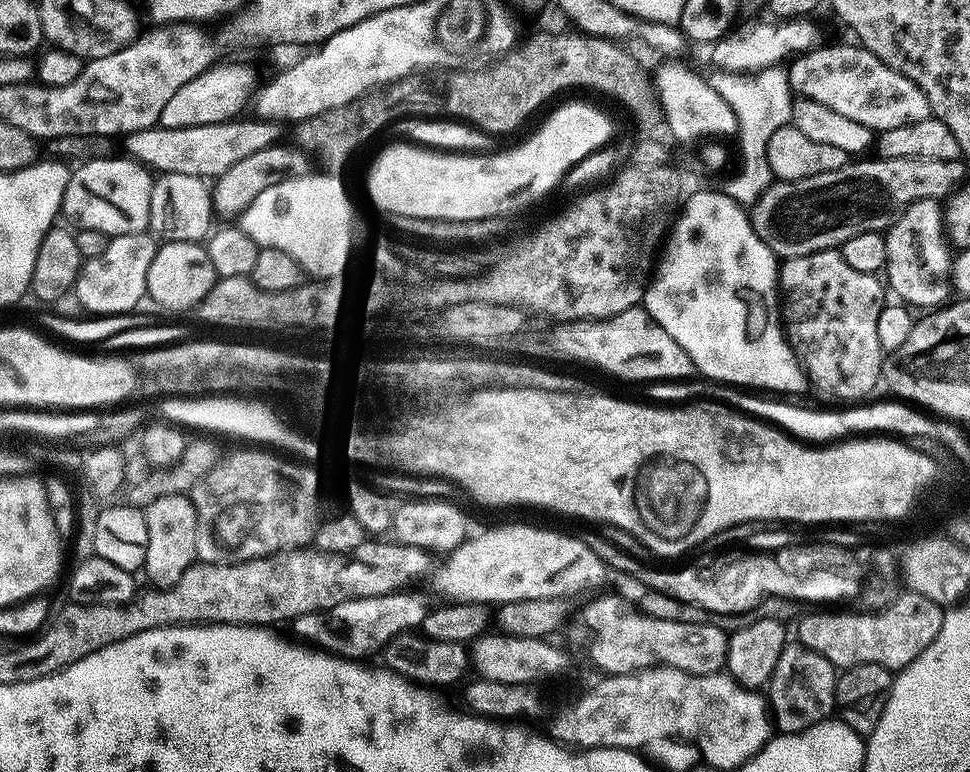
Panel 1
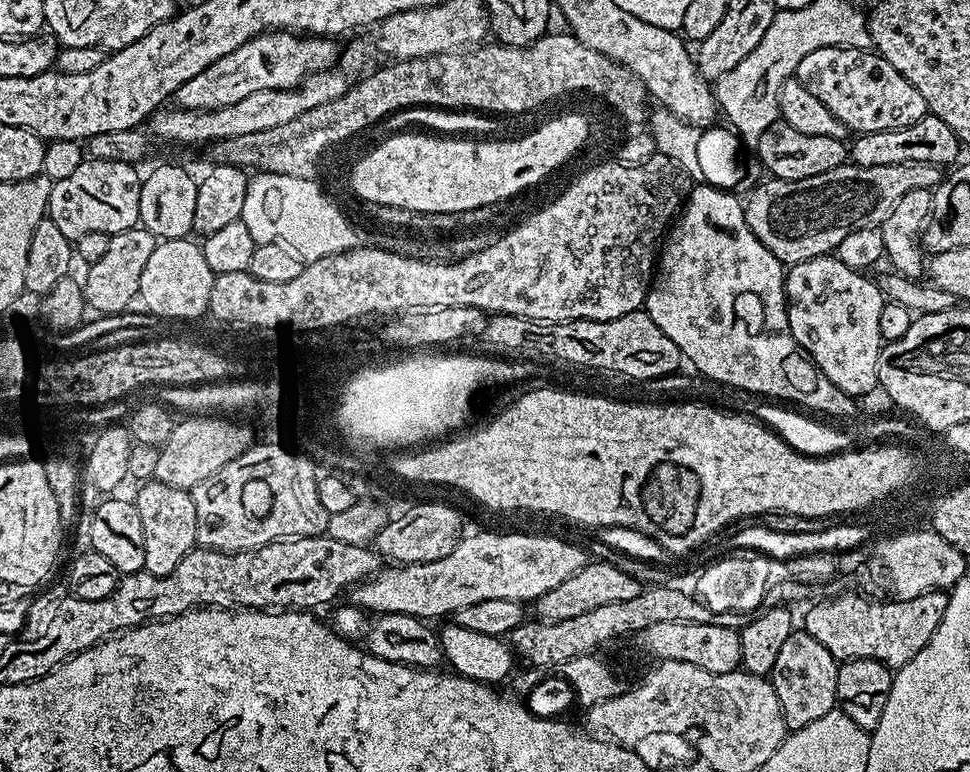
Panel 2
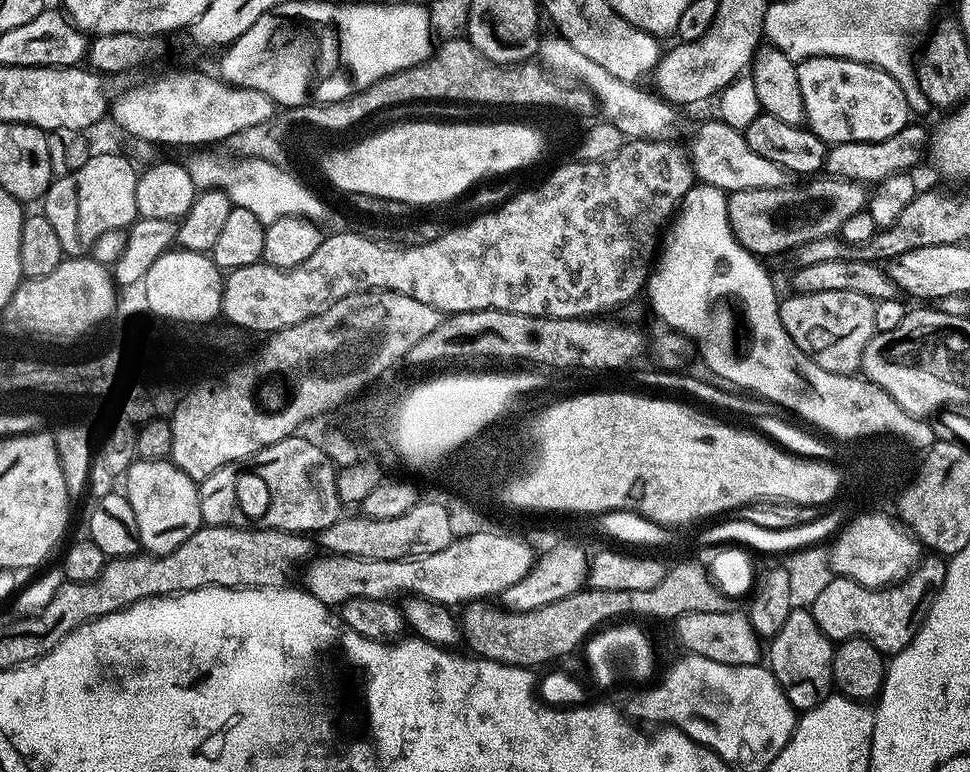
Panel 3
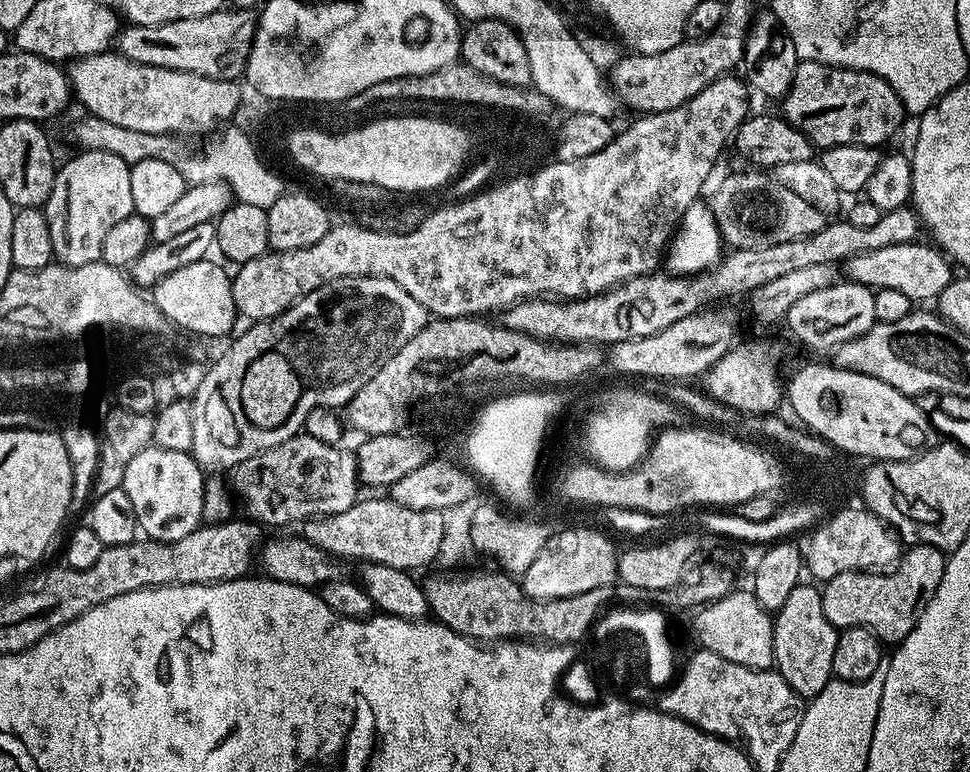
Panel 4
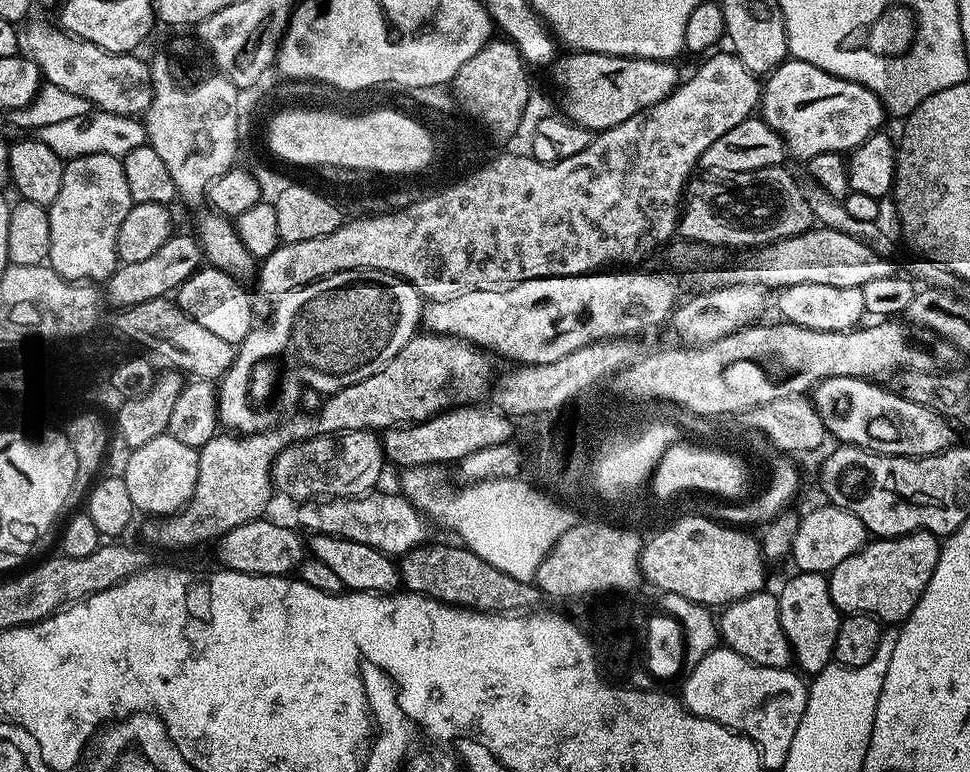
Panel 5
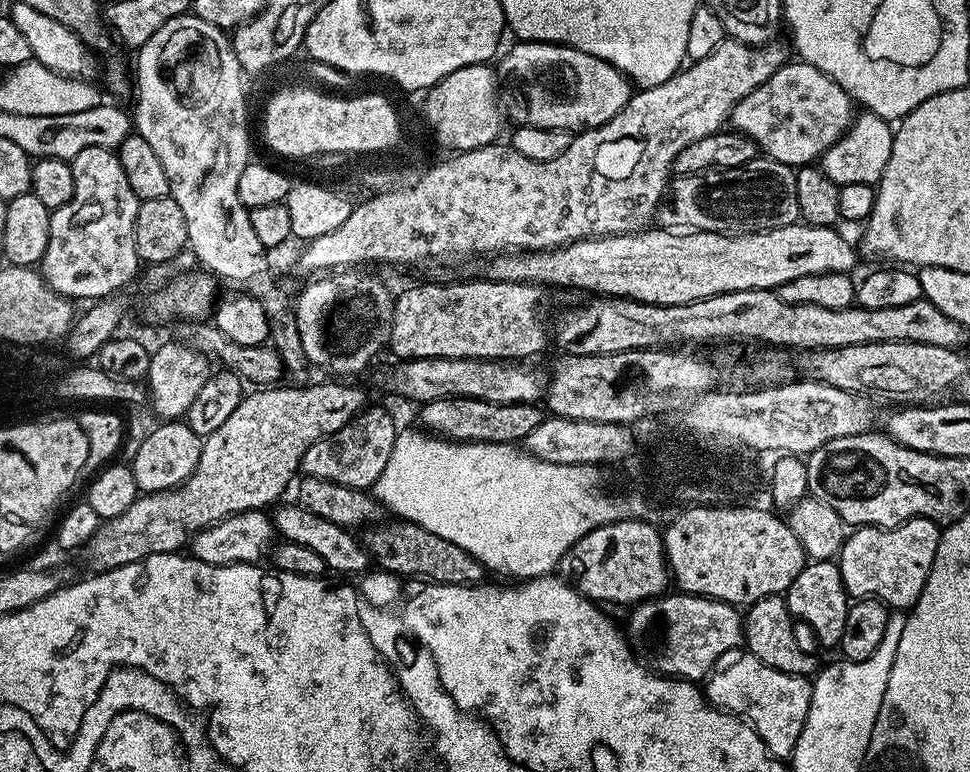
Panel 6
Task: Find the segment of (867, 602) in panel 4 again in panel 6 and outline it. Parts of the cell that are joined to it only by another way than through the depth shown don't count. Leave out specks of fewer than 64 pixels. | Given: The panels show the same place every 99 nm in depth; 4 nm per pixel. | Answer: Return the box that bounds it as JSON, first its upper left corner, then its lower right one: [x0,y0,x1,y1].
[838,518,941,610]

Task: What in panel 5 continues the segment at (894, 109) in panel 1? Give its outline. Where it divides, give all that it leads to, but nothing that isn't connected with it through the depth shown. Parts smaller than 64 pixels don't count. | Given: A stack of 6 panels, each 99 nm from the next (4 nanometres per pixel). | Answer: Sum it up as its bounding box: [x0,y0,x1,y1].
[758,58,886,162]

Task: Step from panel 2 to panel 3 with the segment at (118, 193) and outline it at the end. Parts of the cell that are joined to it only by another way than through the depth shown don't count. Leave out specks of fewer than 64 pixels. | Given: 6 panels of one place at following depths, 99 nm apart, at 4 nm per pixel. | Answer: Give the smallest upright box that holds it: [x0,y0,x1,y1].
[42,152,137,257]

